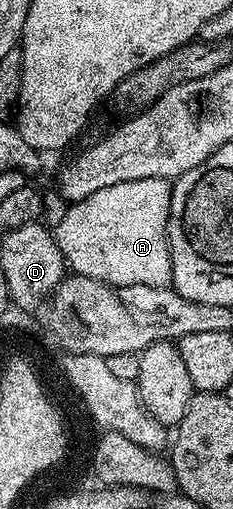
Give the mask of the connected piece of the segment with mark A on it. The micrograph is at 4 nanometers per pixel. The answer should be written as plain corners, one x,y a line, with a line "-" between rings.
151,178
150,180
130,180
126,184
114,184
114,188
102,188
94,192
94,196
86,196
86,200
71,203
68,211
60,218
60,223
54,226
56,243
62,252
65,263
70,267
73,275
92,277
94,280
102,281
111,287
123,287
130,285
152,285
167,287
170,282
170,248
168,247
168,209
170,208
170,196
172,187
167,178

